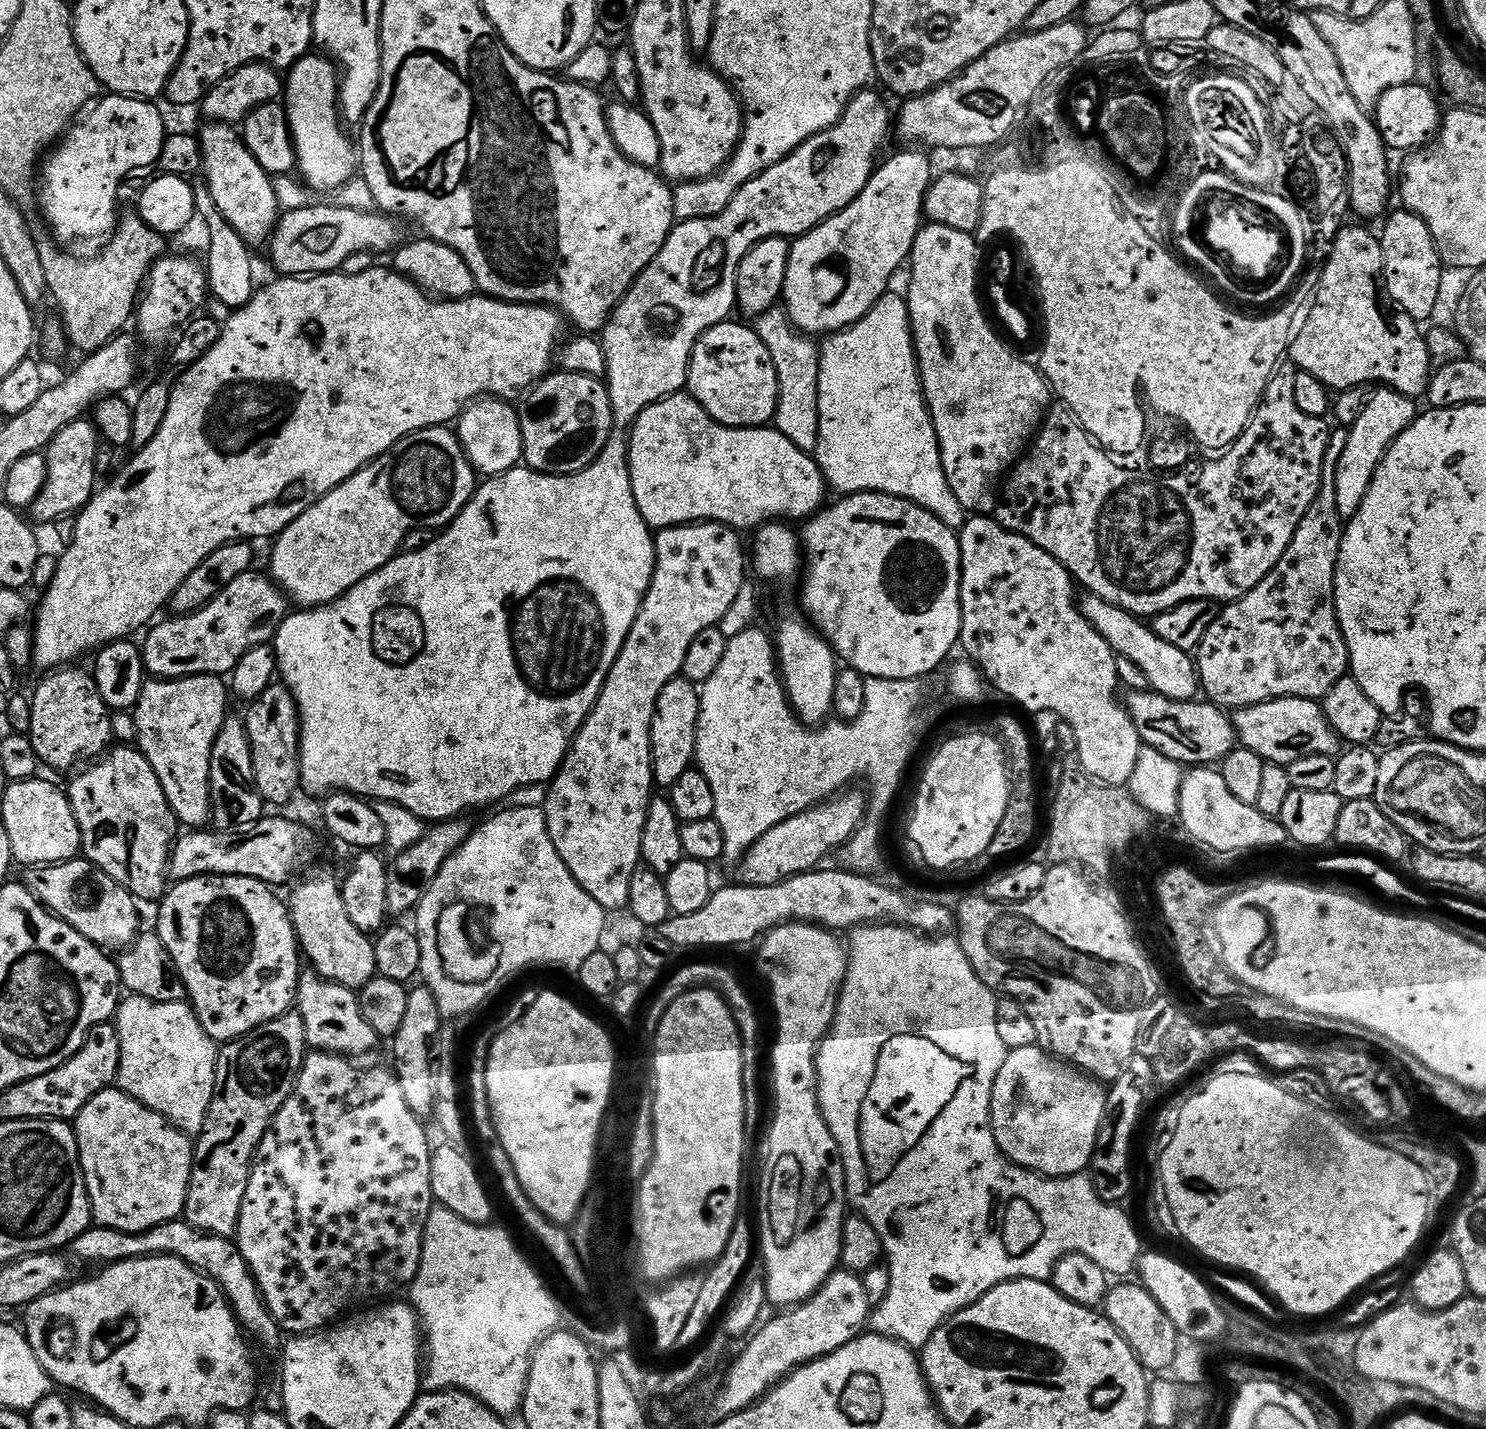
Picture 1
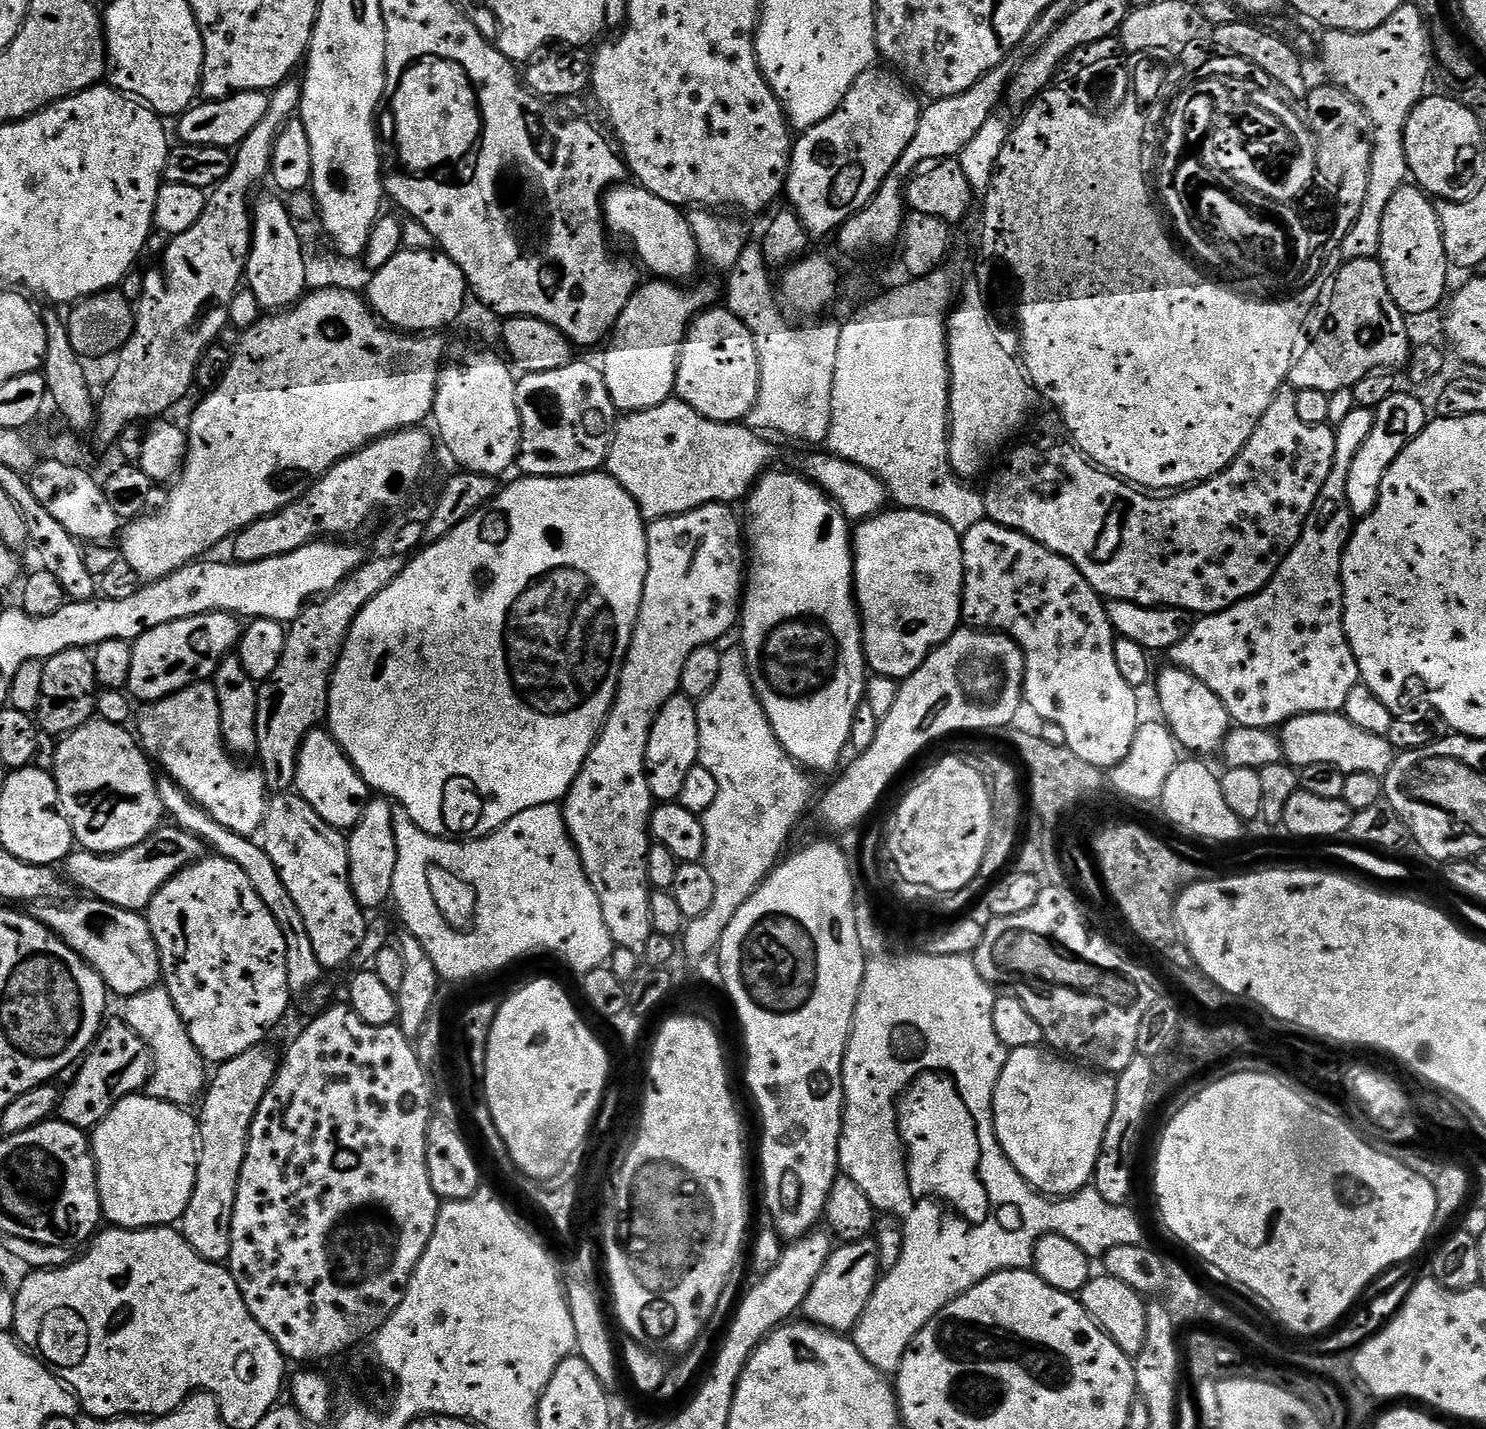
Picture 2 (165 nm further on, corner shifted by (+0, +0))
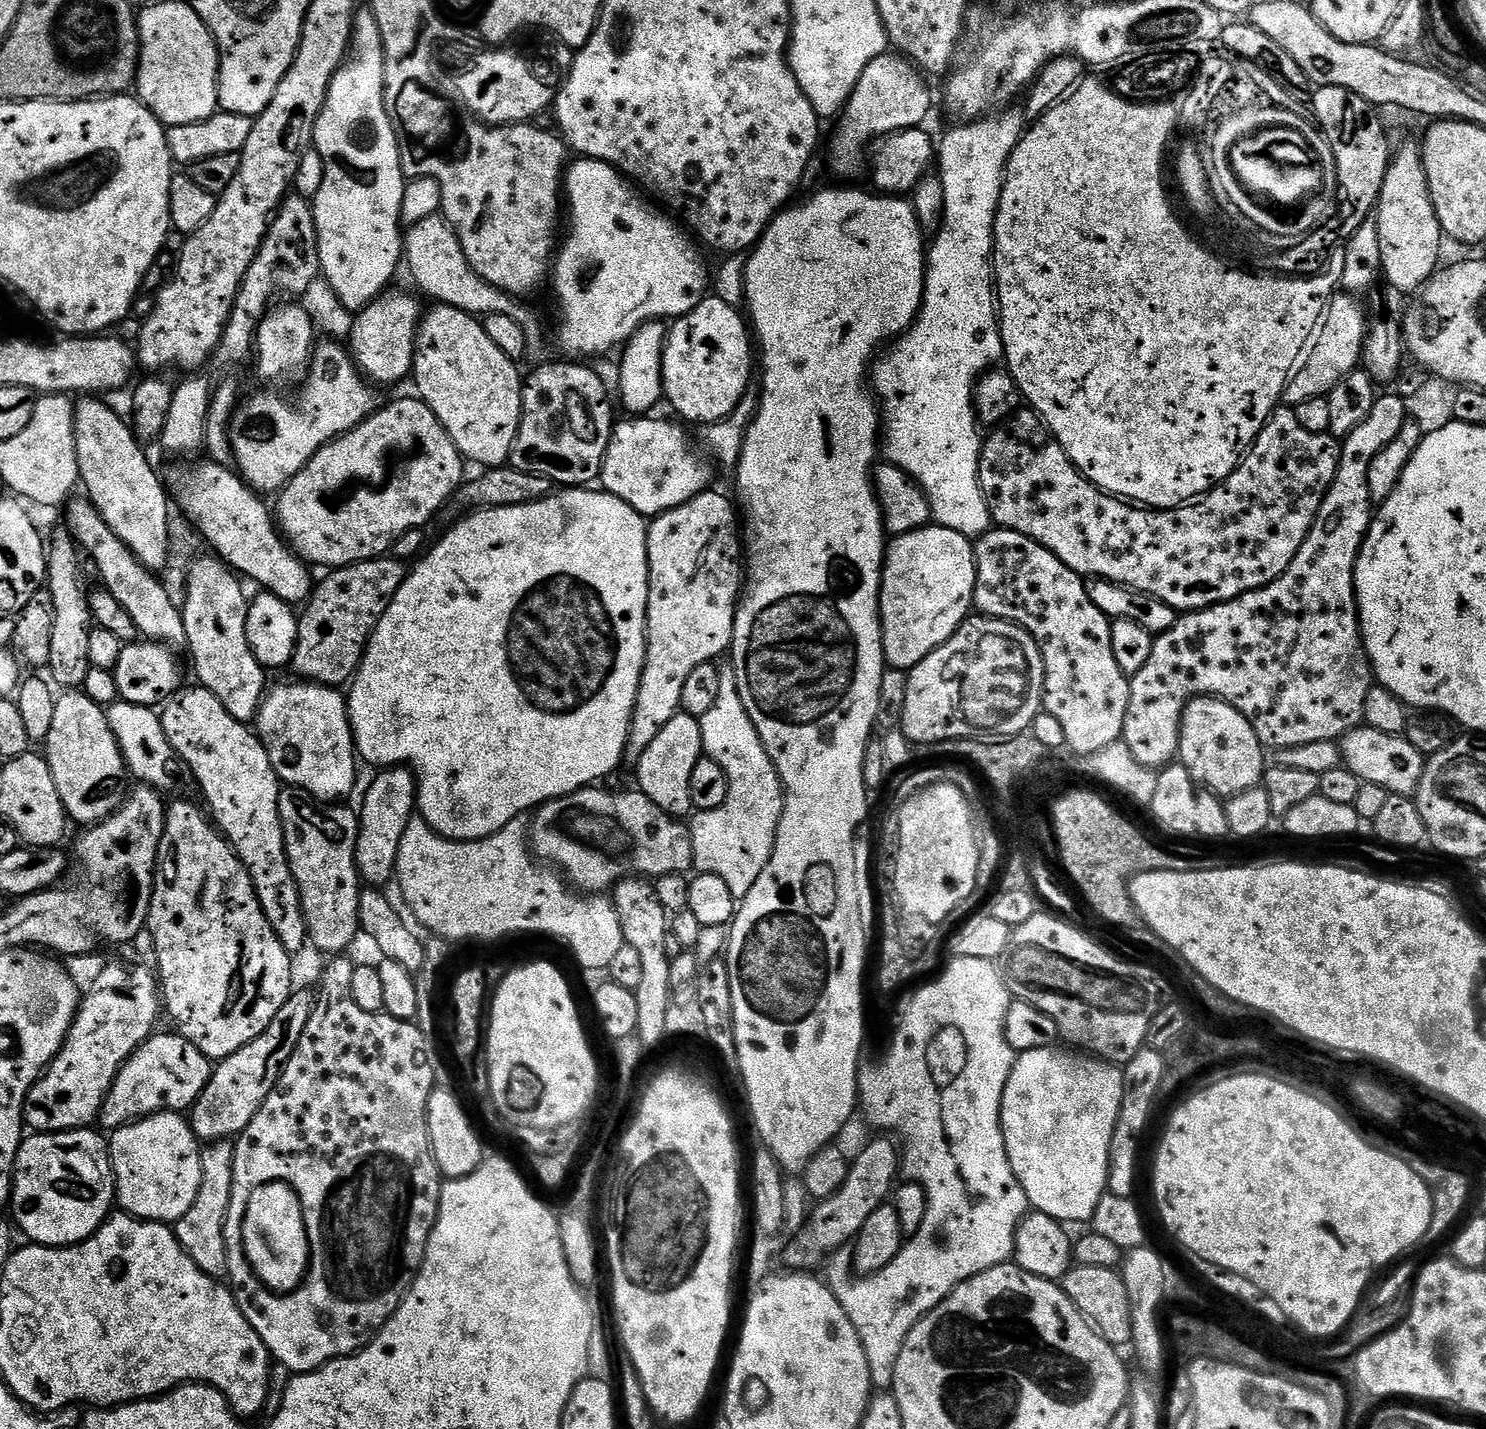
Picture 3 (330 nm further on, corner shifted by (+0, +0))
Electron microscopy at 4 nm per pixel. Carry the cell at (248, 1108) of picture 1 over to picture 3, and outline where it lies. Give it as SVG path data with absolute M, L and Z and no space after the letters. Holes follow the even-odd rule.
M218 1140L203 1145L202 1158L202 1186L198 1190L198 1198L194 1198L194 1206L186 1210L182 1219L177 1220L174 1231L182 1250L194 1258L194 1266L208 1276L223 1277L228 1271L228 1251L224 1227L226 1214L230 1210L230 1194L234 1182L234 1154L236 1153L232 1140Z

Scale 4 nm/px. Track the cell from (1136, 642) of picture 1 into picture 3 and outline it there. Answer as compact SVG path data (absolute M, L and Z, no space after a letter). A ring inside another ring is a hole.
M1195 696L1186 706L1180 719L1178 760L1201 788L1221 798L1227 798L1234 794L1242 794L1242 790L1257 787L1264 778L1264 755L1266 749L1260 743L1258 734L1254 734L1254 726L1250 726L1250 722L1234 706L1230 706L1224 700L1217 700L1214 696Z

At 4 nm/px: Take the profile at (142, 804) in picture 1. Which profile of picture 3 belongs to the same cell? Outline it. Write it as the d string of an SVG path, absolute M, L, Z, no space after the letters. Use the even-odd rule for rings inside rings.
M68 690L60 695L55 697L52 706L46 759L65 812L80 826L91 826L113 816L124 803L130 791L130 773L108 725L107 711L90 702L82 690Z

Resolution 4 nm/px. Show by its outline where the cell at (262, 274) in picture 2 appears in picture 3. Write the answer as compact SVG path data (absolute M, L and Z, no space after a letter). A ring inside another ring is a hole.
M300 302L284 303L288 304L277 303L275 306L269 307L268 313L260 320L254 345L254 364L256 360L257 374L262 379L269 380L272 383L269 385L296 384L295 386L300 386L308 379L312 367L318 329Z

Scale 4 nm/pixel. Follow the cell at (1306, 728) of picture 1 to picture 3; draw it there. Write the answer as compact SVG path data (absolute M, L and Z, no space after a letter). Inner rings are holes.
M1367 726L1347 732L1339 741L1343 763L1361 782L1382 786L1393 796L1412 796L1422 778L1426 758L1414 746L1410 746L1407 735L1382 734Z

